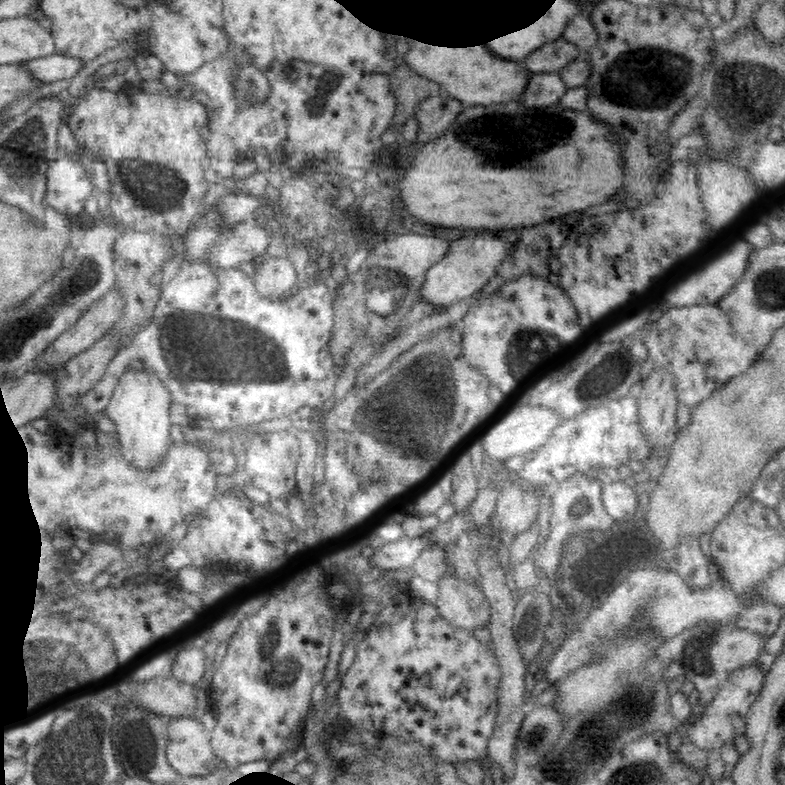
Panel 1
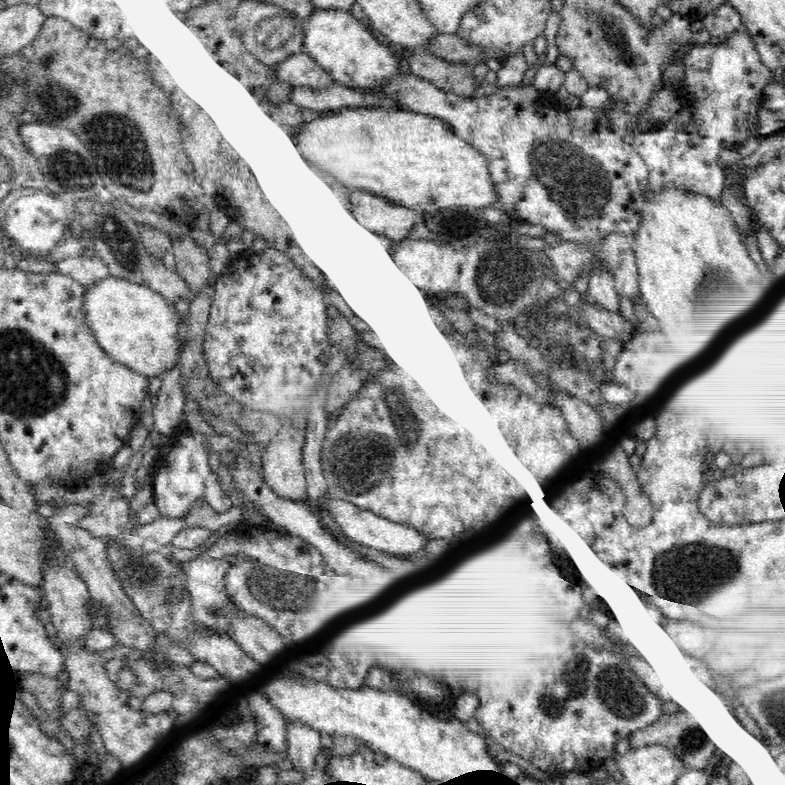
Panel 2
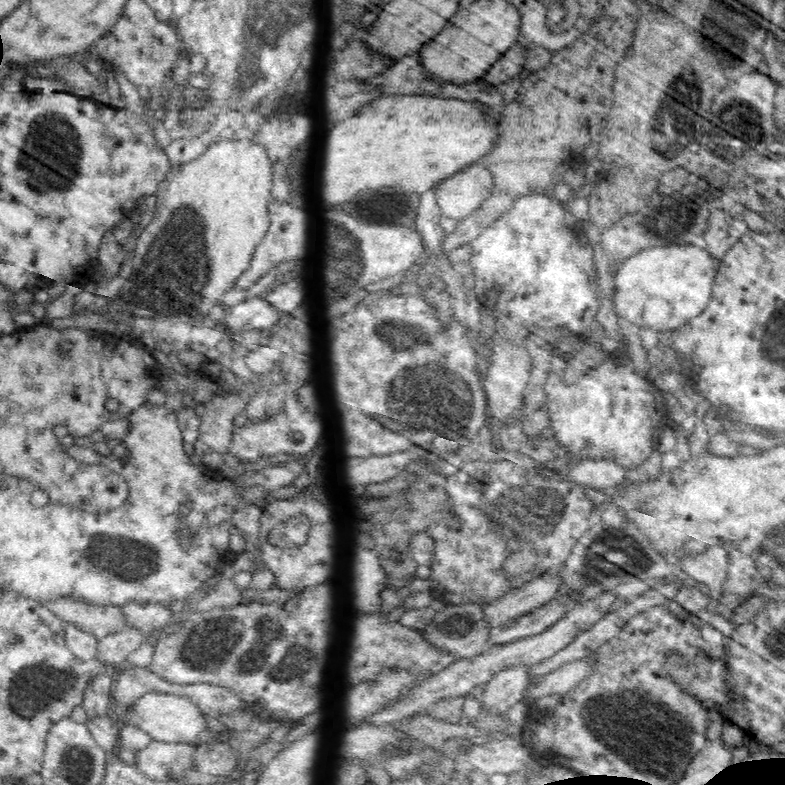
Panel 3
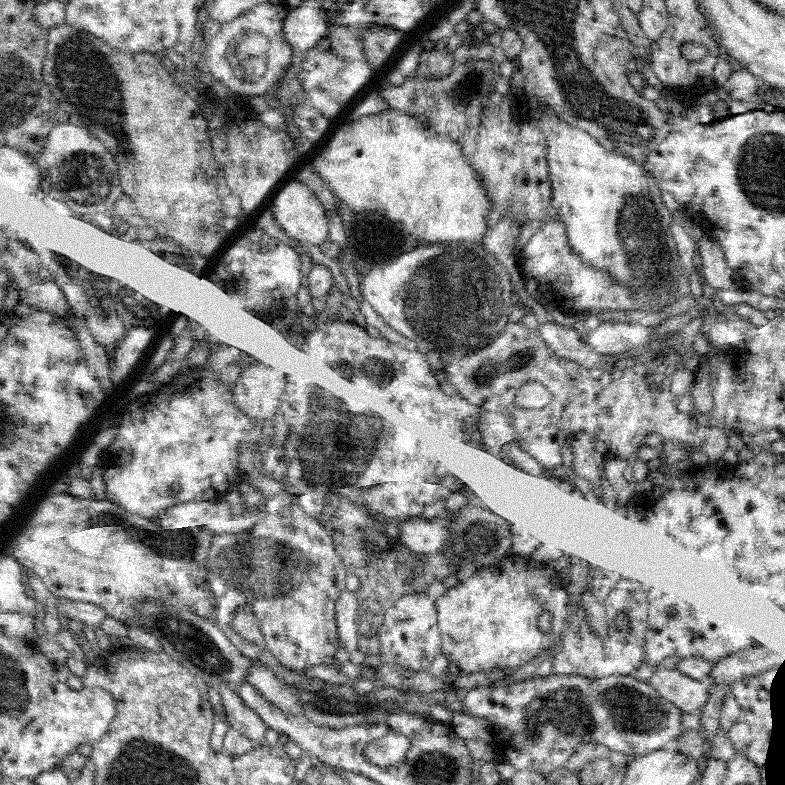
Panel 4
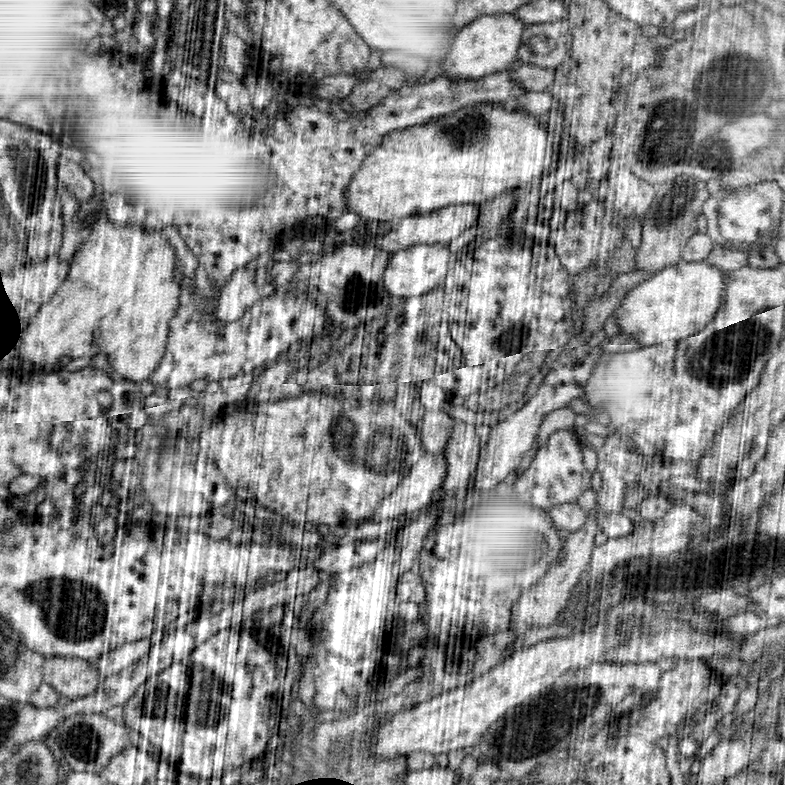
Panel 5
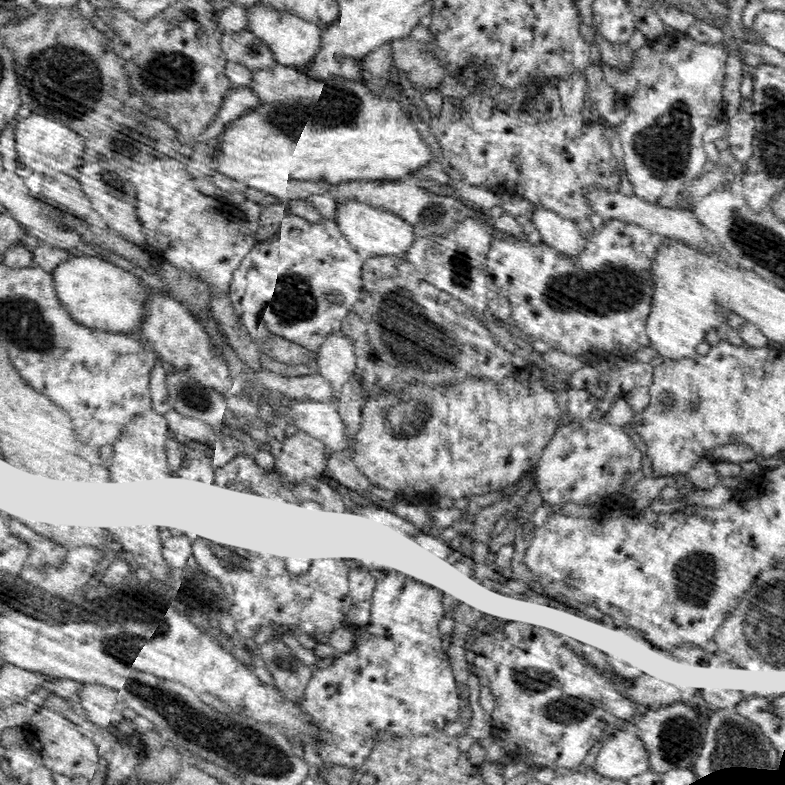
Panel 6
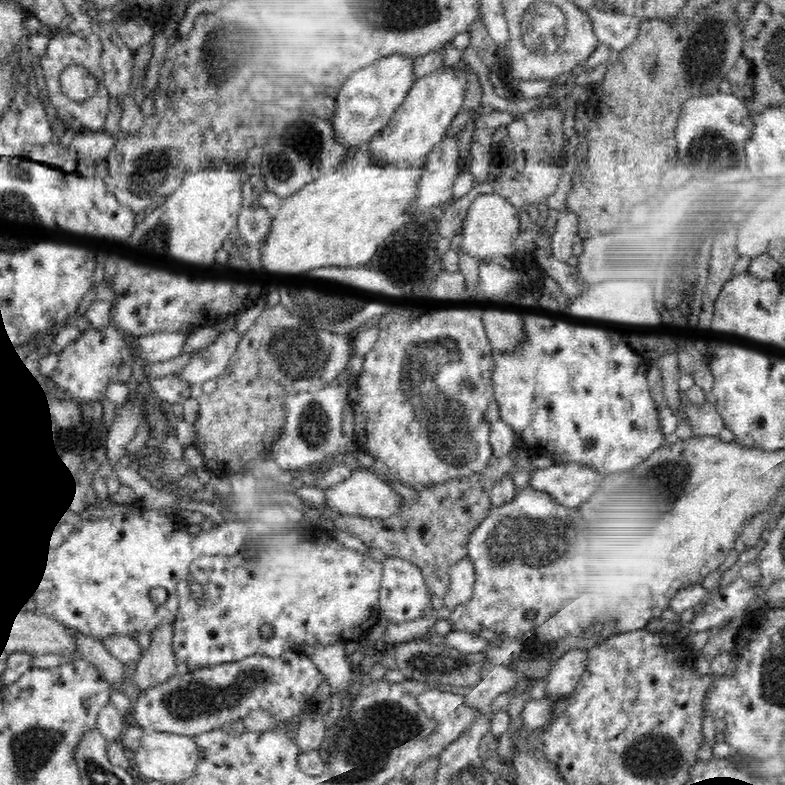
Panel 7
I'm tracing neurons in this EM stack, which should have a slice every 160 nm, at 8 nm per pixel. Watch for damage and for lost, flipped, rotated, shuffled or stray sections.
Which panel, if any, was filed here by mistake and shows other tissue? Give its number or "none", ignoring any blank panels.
none

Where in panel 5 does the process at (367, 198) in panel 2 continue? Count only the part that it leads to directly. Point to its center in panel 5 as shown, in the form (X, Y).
(438, 228)

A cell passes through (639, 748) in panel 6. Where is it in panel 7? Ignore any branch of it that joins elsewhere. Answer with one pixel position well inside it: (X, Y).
(167, 758)

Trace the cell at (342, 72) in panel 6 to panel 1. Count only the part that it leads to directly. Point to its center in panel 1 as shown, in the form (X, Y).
(542, 90)

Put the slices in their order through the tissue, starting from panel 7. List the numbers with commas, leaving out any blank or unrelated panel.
7, 4, 3, 2, 5, 6, 1

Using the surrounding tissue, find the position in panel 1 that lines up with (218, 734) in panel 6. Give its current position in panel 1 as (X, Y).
(586, 712)

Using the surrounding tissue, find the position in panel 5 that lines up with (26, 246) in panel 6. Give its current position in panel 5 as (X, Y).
(777, 252)

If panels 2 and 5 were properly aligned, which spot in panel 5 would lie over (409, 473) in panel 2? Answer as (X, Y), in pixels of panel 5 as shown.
(342, 452)

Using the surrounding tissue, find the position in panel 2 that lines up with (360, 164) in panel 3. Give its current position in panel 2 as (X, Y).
(473, 181)

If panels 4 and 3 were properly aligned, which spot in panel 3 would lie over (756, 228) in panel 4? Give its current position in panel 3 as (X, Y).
(67, 226)

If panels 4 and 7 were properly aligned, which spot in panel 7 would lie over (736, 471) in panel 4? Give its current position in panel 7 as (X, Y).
(114, 503)

